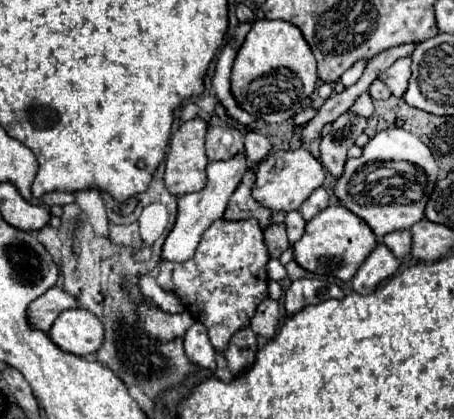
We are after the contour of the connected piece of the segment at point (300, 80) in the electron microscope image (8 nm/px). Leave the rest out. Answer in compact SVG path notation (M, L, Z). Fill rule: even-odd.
M257 20L233 62L231 94L237 100L237 106L249 112L255 120L285 122L305 106L315 84L315 58L301 36L301 30L285 20Z

